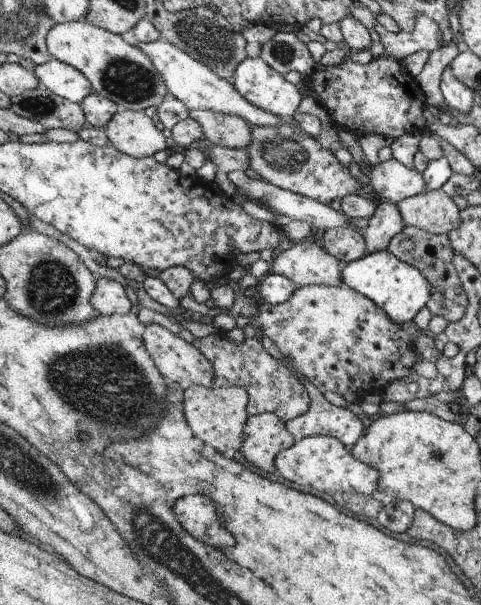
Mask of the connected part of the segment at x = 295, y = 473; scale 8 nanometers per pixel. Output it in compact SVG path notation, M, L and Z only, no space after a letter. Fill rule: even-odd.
M328 435L307 437L295 442L276 456L275 468L286 480L296 482L298 486L314 488L330 495L335 492L346 492L350 496L373 495L378 491L378 470L359 462L340 440Z

